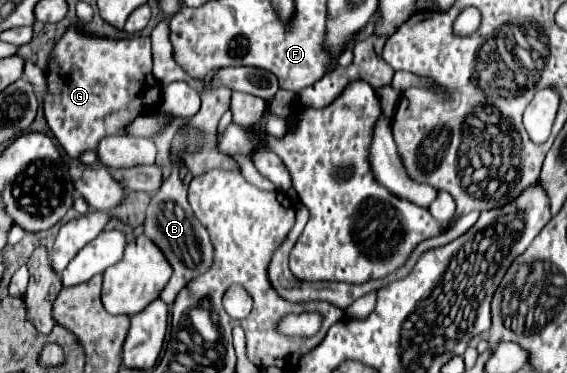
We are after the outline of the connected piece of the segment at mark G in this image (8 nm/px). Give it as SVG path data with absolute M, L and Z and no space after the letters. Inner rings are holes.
M69 26L49 52L45 78L47 94L43 110L47 124L71 158L79 158L85 150L95 150L107 136L123 136L125 128L143 112L155 110L161 102L161 86L151 74L151 40L149 36L133 36L113 40L83 32Z

